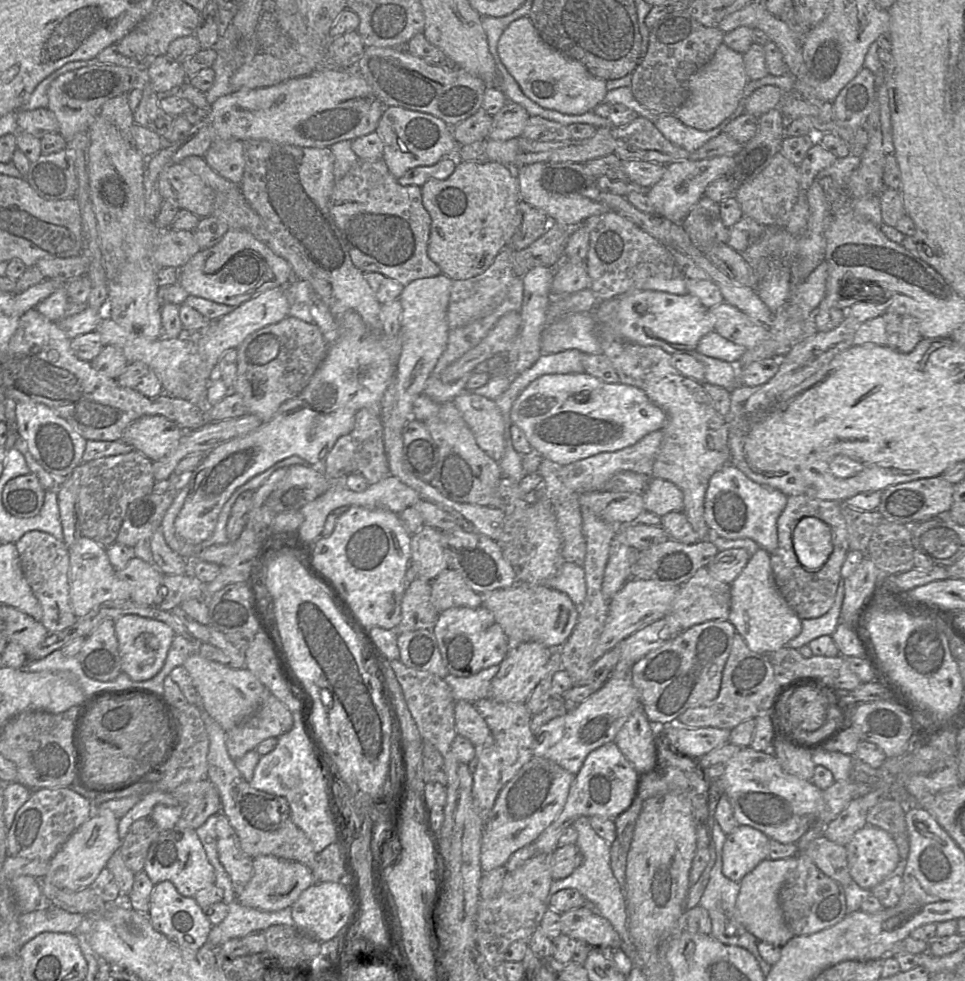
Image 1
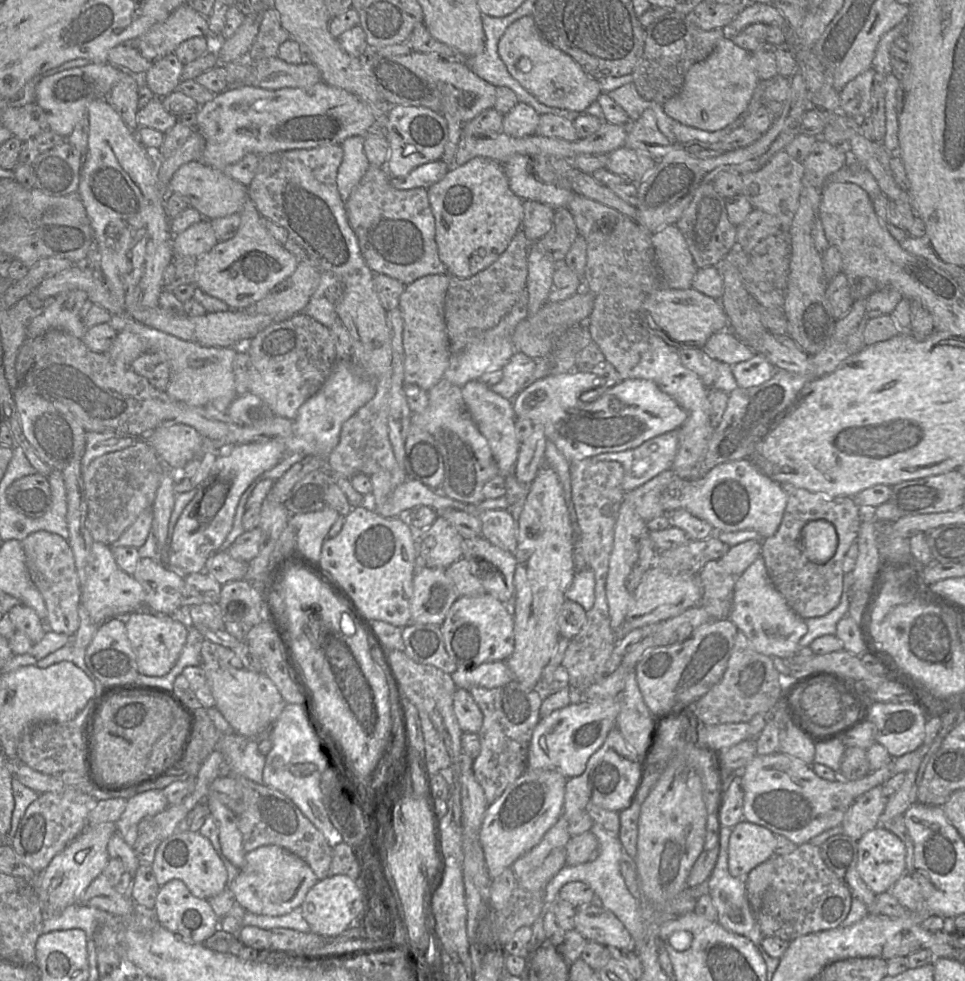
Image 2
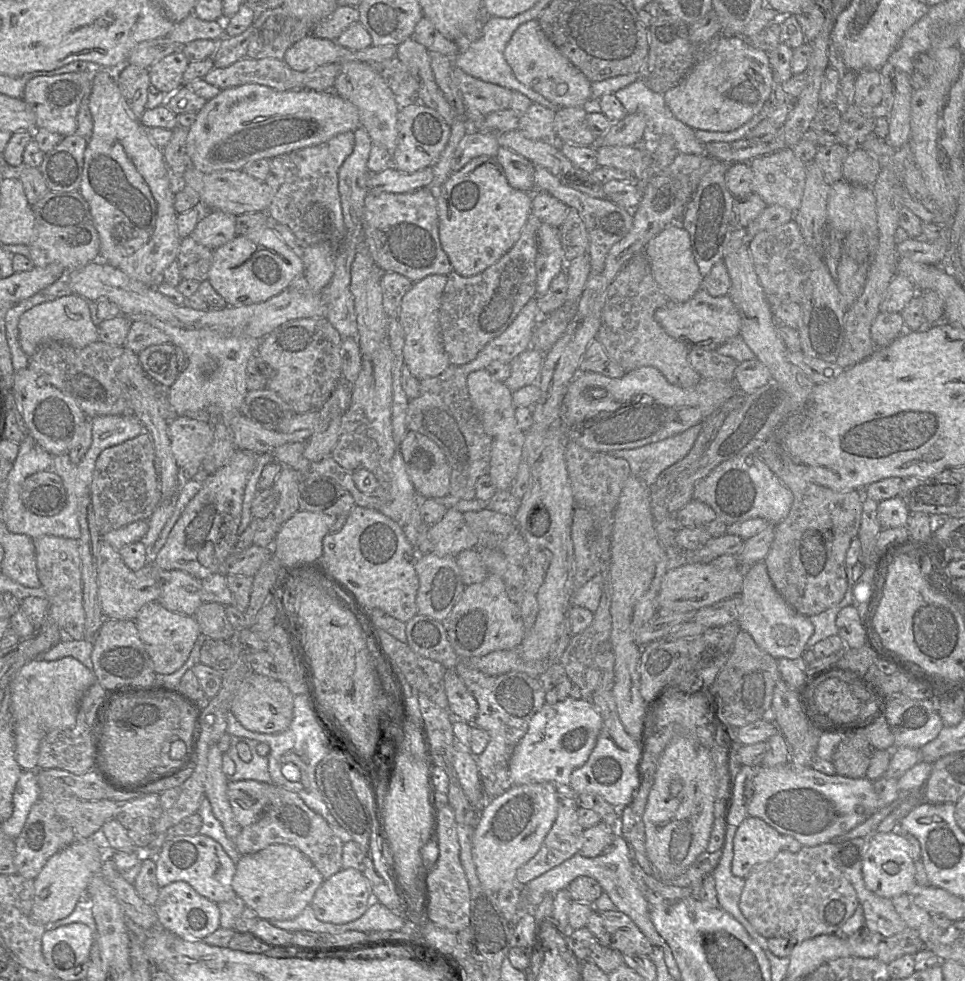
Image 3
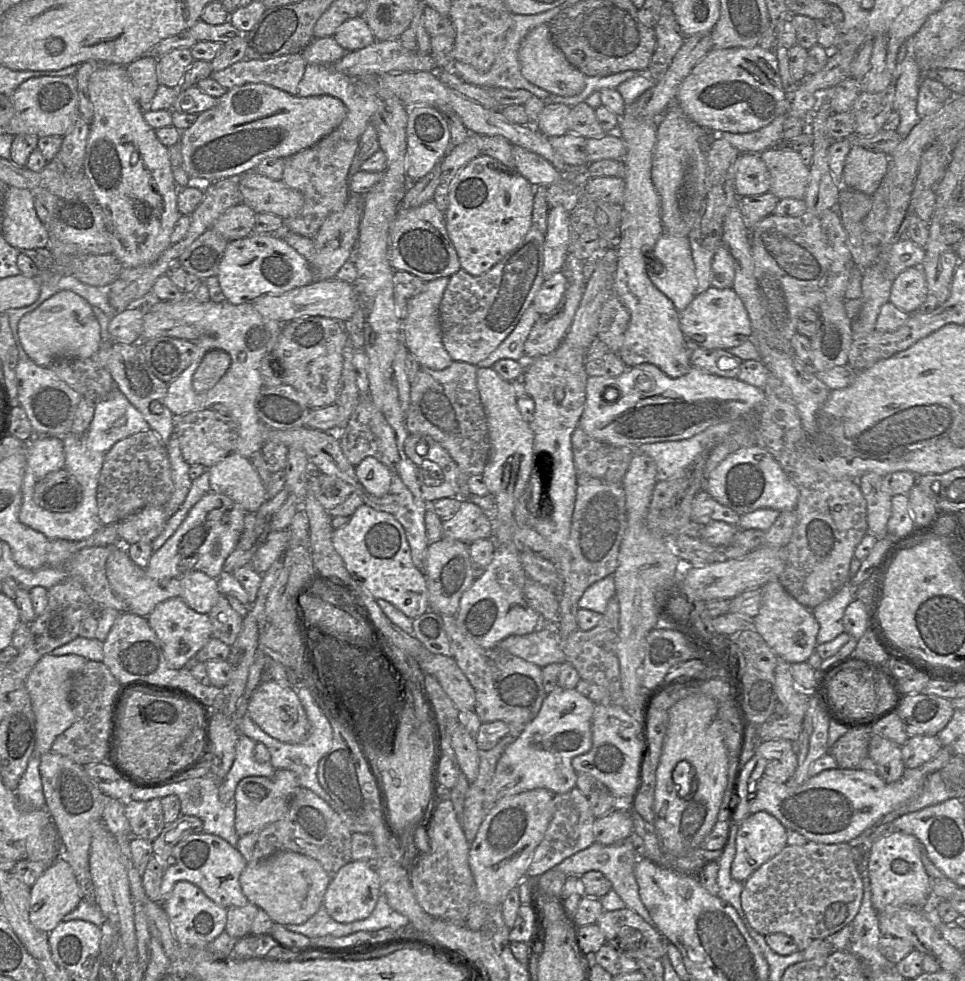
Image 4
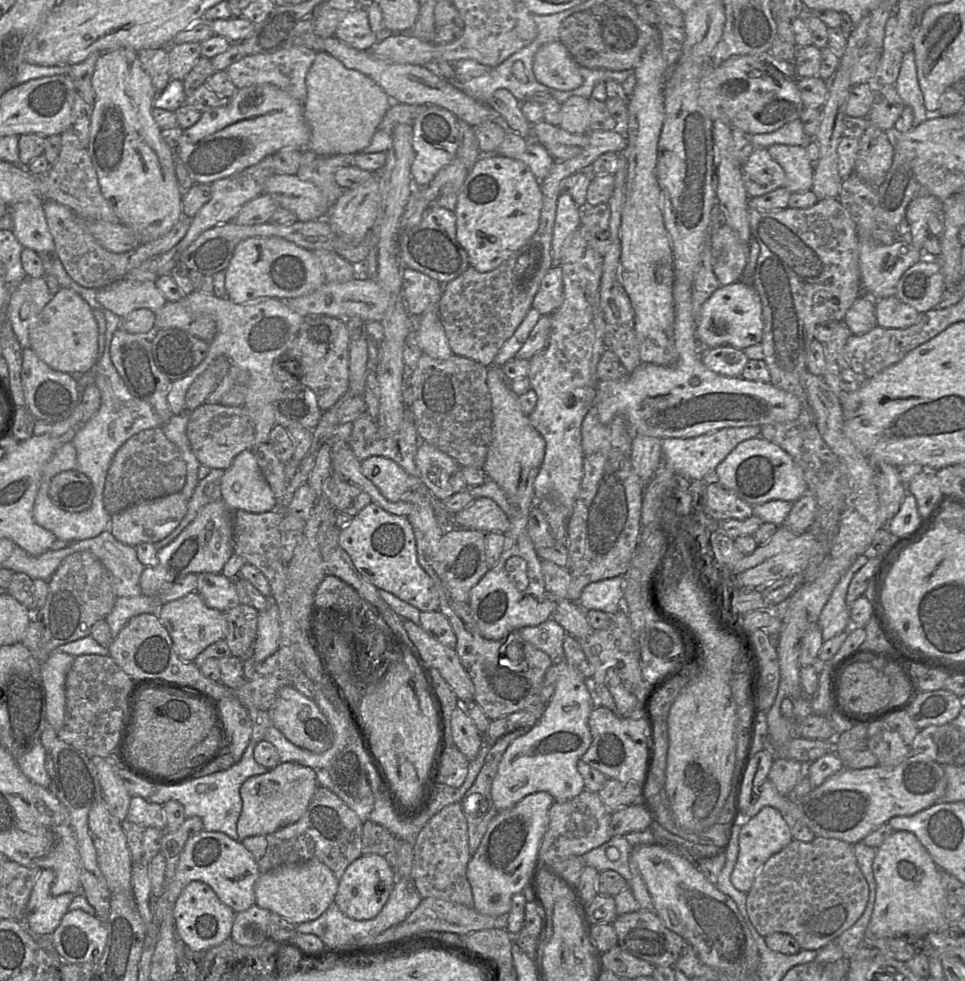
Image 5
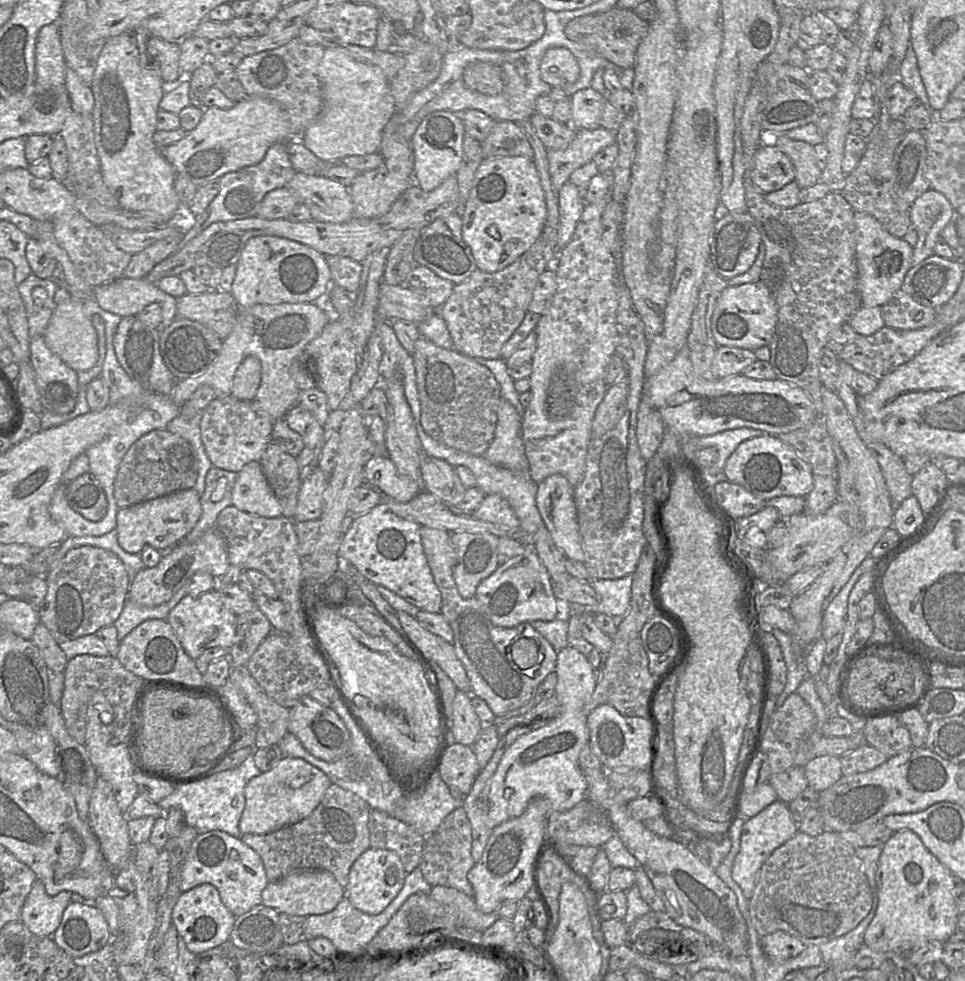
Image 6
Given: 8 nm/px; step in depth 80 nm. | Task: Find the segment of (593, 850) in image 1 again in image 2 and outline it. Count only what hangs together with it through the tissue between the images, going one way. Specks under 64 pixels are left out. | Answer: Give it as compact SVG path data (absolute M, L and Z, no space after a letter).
M595 824L589 830L597 838L599 843L599 854L593 861L569 866L564 865L558 873L549 881L545 888L544 901L547 904L554 904L558 899L560 889L570 882L583 882L595 893L603 905L603 908L612 912L625 926L635 943L635 952L640 957L639 950L642 944L647 947L659 947L660 938L657 936L657 928L647 925L641 918L639 906L640 900L635 898L627 889L624 879L620 873L619 862L622 856L623 847L618 836L607 832L600 825Z

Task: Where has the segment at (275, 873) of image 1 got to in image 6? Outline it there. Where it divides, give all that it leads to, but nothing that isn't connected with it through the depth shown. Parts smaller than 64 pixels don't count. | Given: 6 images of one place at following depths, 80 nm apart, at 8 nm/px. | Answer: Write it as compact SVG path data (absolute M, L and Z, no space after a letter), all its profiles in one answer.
M304 869L294 871L277 882L269 882L262 891L262 904L293 916L308 917L322 915L335 909L345 898L345 888L335 879L334 875L324 869Z

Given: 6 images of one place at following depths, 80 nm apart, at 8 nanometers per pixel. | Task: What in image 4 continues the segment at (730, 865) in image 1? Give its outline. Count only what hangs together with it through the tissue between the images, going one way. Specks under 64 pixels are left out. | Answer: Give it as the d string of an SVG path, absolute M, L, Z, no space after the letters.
M766 811L743 820L736 835L731 877L744 883L764 863L787 846L787 829Z

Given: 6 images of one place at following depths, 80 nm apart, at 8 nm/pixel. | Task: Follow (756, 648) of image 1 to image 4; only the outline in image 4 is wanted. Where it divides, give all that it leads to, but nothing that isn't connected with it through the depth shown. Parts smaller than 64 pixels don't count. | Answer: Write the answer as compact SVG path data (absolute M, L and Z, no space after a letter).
M770 581L760 587L762 601L754 616L754 629L763 637L773 652L788 663L807 662L816 651L820 626L812 610L801 605L779 581Z

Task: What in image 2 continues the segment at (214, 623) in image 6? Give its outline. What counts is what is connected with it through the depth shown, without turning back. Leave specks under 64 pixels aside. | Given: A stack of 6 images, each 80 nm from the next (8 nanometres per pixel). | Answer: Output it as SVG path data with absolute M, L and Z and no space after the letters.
M130 613L123 617L128 639L136 655L140 674L152 677L166 675L177 662L185 645L188 626L184 619L167 614Z

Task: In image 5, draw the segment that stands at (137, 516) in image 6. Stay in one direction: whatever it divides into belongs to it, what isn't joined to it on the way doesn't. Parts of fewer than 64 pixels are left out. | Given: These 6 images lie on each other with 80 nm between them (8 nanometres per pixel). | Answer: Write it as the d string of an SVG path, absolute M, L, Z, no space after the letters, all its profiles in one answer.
M180 492L140 502L112 515L109 530L121 543L135 547L141 543L155 544L167 537L187 512L187 501Z

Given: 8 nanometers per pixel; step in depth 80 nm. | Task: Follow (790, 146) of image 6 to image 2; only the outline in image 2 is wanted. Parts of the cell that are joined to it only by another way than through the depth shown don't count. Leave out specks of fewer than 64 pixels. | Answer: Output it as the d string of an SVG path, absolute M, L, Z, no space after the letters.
M780 151L755 171L743 174L742 191L754 210L762 210L779 218L783 228L791 225L803 189L804 166L787 152Z

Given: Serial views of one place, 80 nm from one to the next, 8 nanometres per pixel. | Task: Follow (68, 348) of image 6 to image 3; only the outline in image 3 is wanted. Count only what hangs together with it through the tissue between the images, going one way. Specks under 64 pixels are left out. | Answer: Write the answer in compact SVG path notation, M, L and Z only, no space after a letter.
M76 294L59 296L26 311L20 317L18 330L21 348L28 358L49 341L60 341L74 348L84 348L98 341L97 325L91 318L89 301Z

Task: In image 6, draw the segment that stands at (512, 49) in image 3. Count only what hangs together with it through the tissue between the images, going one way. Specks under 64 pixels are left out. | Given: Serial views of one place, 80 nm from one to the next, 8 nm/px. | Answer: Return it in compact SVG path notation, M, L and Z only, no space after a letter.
M551 48L544 54L540 64L544 82L552 87L566 87L580 76L580 67L574 55L566 48Z

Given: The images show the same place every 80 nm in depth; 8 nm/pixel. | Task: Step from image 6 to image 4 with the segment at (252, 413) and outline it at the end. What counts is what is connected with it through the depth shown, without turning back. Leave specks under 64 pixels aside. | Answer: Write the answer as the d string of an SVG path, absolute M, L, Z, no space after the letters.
M205 409L174 417L173 433L178 440L183 460L189 466L202 465L208 469L234 452L237 426L228 415Z

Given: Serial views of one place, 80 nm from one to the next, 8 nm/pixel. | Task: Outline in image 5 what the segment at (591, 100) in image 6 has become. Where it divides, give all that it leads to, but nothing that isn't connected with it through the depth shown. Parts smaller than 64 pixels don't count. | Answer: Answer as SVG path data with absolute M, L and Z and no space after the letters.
M572 96L561 103L559 127L572 134L586 134L590 127L590 98Z

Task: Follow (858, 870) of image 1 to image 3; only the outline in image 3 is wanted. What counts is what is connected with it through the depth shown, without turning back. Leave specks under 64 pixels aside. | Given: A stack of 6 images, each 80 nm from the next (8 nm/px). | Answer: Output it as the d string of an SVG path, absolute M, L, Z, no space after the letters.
M875 831L867 837L867 848L862 862L862 875L866 887L874 894L892 899L908 894L917 884L916 867L908 840L894 832Z

